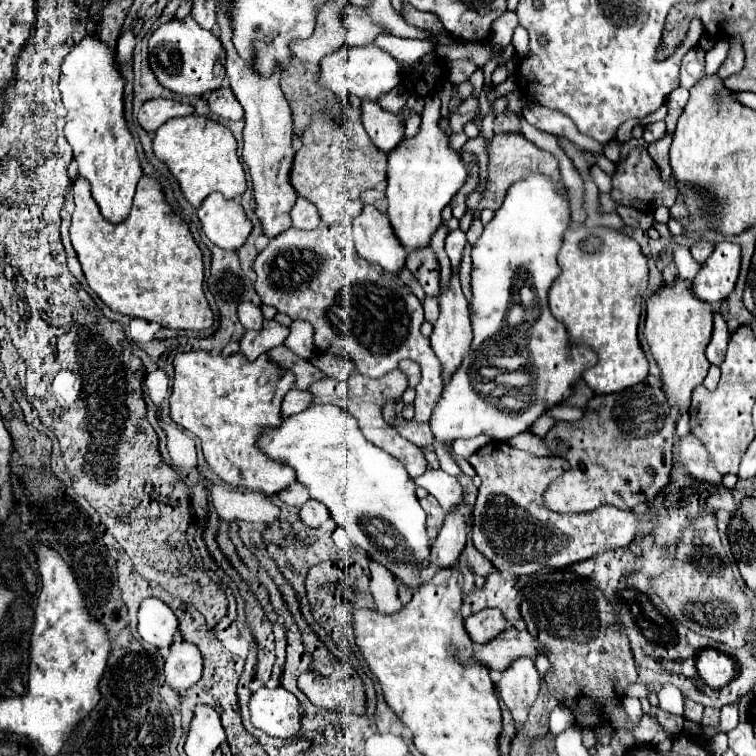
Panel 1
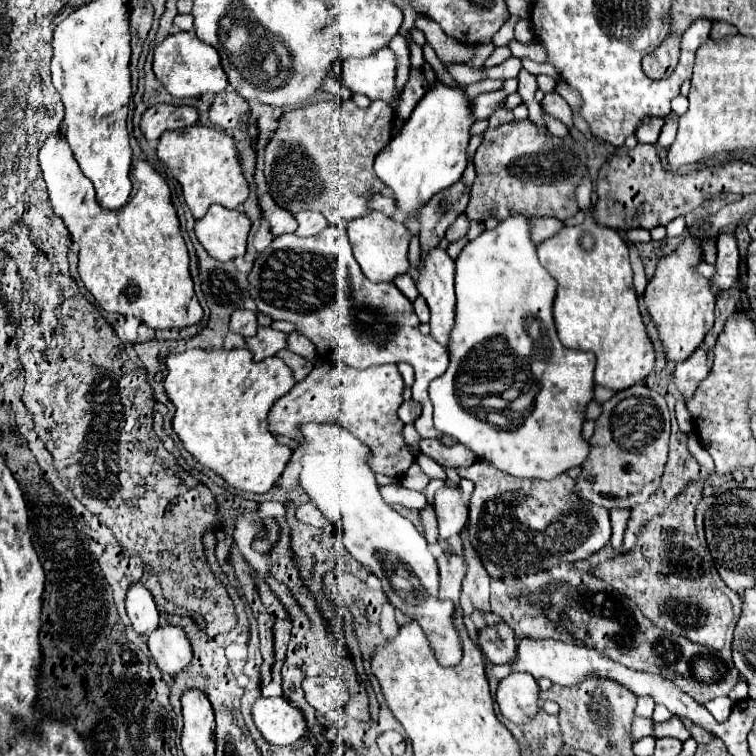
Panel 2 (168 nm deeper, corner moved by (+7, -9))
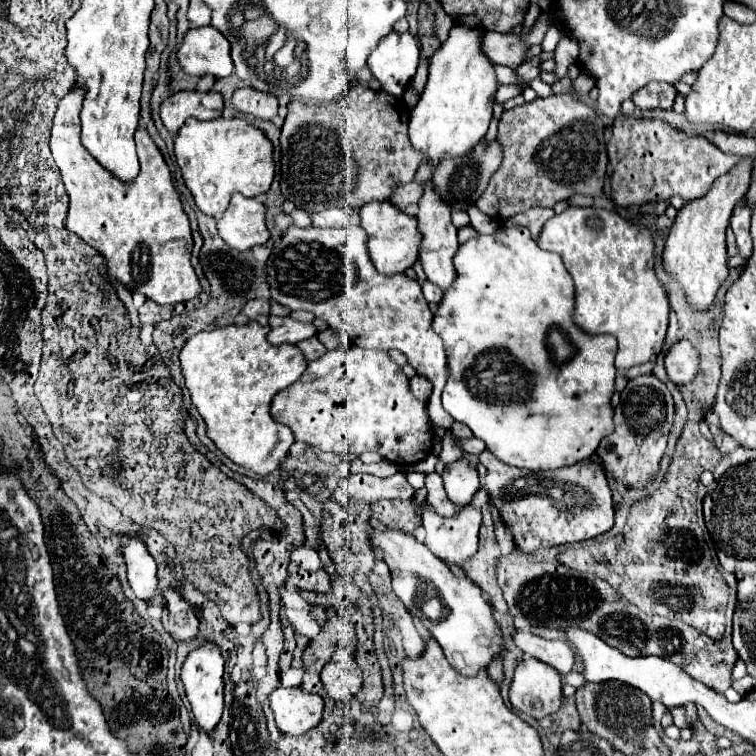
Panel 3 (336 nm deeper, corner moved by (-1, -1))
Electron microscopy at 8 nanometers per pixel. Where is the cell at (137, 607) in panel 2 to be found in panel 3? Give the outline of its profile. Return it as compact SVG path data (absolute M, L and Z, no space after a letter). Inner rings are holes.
M123 535L121 555L127 565L127 579L133 593L139 599L149 601L157 589L157 567L147 545L137 535Z

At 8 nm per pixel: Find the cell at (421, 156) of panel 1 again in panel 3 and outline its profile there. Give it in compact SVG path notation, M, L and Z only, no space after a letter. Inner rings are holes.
M477 15L461 17L459 23L455 23L449 31L447 41L441 43L441 47L435 51L435 55L429 61L429 81L419 97L417 105L411 111L409 119L409 137L411 143L417 151L423 151L425 159L429 159L433 165L443 157L443 155L465 155L469 149L473 149L475 143L479 143L489 127L489 121L493 117L493 103L495 103L495 93L497 93L497 77L493 63L487 59L487 55L481 49L481 37L483 37L483 27Z

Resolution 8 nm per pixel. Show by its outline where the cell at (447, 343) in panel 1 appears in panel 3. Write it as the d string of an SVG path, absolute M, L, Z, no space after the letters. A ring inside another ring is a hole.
M433 181L425 185L425 191L419 199L419 231L421 231L421 243L419 243L419 261L423 265L423 271L429 281L441 285L441 289L447 289L455 279L455 267L453 267L453 255L459 249L457 243L457 227L451 223L451 207L445 205L445 201L437 195Z

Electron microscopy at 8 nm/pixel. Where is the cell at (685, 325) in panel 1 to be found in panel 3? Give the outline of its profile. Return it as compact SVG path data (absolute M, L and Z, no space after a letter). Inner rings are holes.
M743 157L733 169L729 169L729 173L717 177L717 181L713 181L707 195L687 201L679 209L671 233L667 237L663 251L663 265L669 273L673 273L679 279L681 287L687 293L687 301L699 311L715 301L719 285L729 275L725 229L729 225L735 205L745 197L749 189L751 171L753 171L753 159Z

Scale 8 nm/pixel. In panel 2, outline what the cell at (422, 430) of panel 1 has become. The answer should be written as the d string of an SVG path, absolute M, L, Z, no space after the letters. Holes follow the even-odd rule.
M421 439L419 441L419 451L429 455L433 461L437 461L443 467L468 467L477 460L477 455L463 445L455 447L445 447L439 439Z

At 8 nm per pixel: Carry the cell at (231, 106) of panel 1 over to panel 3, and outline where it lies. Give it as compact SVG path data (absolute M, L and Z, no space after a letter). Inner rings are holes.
M241 87L235 91L233 95L233 105L241 111L241 113L249 113L261 119L275 119L277 117L277 97L257 91L253 87Z

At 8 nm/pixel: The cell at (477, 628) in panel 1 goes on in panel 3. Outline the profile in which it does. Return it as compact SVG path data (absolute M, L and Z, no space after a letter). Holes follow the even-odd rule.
M517 631L513 635L513 639L525 655L535 657L535 659L555 667L561 675L565 675L573 669L573 651L563 641L549 641L539 635L523 633L523 631Z

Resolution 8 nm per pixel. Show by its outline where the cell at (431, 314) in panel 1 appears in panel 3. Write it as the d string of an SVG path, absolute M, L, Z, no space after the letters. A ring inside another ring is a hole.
M425 281L425 283L423 283L423 295L425 295L425 299L427 299L429 303L439 303L441 297L443 297L443 291L441 291L439 285L435 285L435 283L431 283L431 281Z

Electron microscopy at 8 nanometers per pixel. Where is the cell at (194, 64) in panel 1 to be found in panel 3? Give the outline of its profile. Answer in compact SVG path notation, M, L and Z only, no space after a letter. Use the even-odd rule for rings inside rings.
M211 25L189 29L179 49L179 61L187 75L213 75L217 79L233 73L233 61L229 55L229 41Z

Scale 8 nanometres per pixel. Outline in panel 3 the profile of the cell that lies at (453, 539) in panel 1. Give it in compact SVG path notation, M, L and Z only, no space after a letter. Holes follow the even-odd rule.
M465 457L449 463L443 471L443 483L449 499L457 509L471 503L473 493L479 489L479 477L475 465L471 465Z

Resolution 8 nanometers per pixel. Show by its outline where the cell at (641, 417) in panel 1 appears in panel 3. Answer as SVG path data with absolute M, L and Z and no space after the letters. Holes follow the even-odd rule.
M639 375L631 379L615 407L615 431L607 435L597 449L603 467L625 487L645 487L659 469L659 461L667 447L667 435L673 425L673 413L673 397L665 383L655 375Z

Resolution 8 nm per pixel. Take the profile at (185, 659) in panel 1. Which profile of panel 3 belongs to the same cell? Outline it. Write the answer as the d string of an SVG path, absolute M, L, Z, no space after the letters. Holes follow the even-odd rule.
M175 587L163 591L165 607L163 607L163 627L165 631L179 643L195 639L199 635L199 621L189 601L185 601L183 593Z

